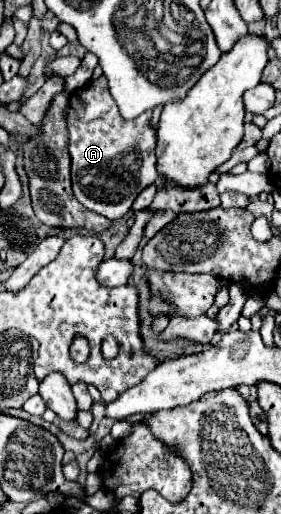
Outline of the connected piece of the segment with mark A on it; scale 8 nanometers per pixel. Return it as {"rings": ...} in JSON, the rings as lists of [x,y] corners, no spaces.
{"rings":[[[100,76],[98,80],[90,80],[80,90],[70,94],[68,110],[64,116],[68,126],[68,152],[70,152],[74,196],[84,208],[102,214],[110,220],[118,220],[126,216],[136,196],[156,180],[156,154],[154,154],[156,130],[150,124],[152,110],[146,110],[134,120],[124,120],[118,112],[116,102],[108,92],[108,82],[104,82],[104,76]]]}

